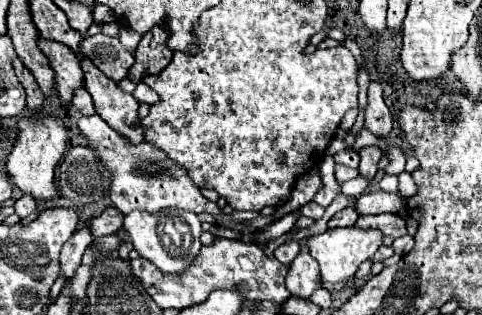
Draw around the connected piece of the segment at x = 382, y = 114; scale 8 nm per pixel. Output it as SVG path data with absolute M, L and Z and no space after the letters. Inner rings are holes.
M369 80L367 88L367 106L365 106L365 128L371 130L377 138L385 138L391 132L393 118L389 108L383 102L383 90L381 84L375 80Z

